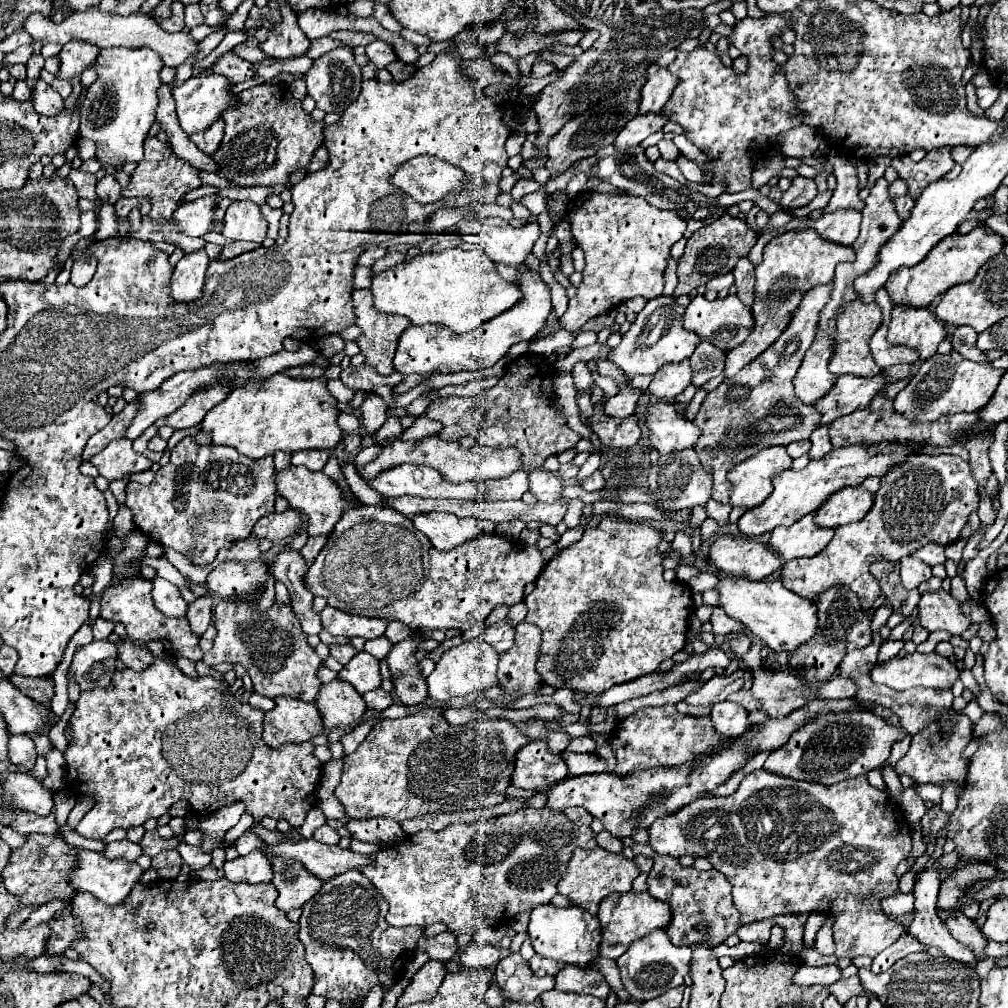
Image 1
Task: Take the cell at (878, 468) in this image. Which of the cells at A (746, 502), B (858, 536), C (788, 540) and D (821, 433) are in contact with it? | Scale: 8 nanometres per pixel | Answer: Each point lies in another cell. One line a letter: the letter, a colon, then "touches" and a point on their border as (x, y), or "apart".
A: touches (771, 492)
B: touches (897, 463)
C: touches (793, 522)
D: touches (823, 456)

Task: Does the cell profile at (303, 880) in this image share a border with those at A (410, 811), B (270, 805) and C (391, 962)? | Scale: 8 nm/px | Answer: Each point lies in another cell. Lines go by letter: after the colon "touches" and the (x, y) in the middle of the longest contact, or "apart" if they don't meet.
A: apart
B: apart
C: touches (313, 894)

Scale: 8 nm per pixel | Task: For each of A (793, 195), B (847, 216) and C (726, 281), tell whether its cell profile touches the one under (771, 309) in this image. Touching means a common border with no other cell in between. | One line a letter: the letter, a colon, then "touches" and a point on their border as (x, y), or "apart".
A: apart
B: touches (830, 239)
C: apart

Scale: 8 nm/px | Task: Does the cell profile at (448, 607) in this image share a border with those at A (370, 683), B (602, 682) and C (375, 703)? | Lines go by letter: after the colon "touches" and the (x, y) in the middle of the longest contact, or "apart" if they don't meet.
A: apart
B: touches (540, 571)
C: apart

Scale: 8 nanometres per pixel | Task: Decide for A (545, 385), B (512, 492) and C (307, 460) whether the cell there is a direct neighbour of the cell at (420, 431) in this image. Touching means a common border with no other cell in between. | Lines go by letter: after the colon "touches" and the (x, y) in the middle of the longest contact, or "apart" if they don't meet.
A: touches (436, 420)
B: apart
C: apart

